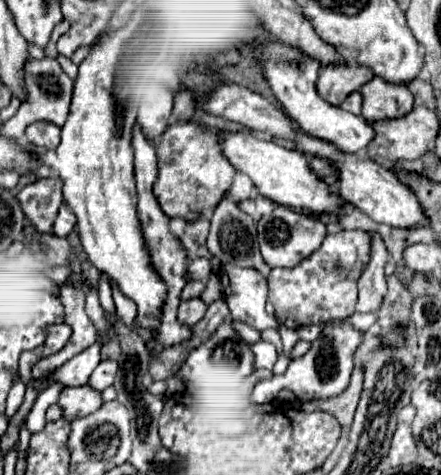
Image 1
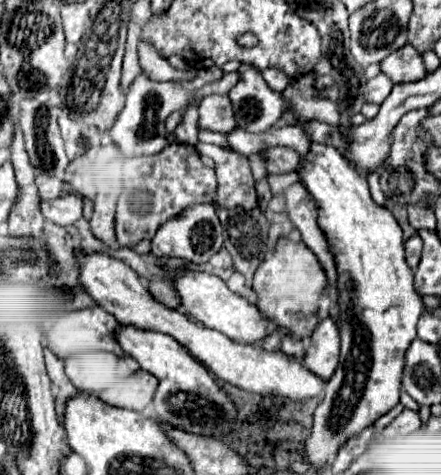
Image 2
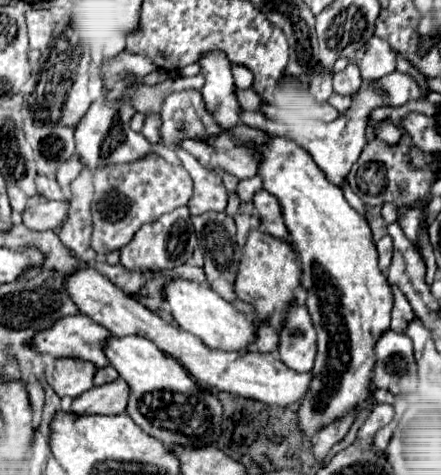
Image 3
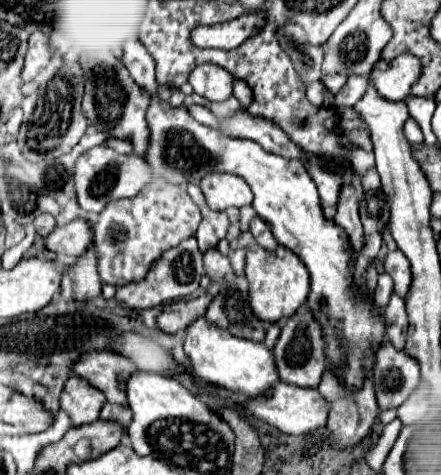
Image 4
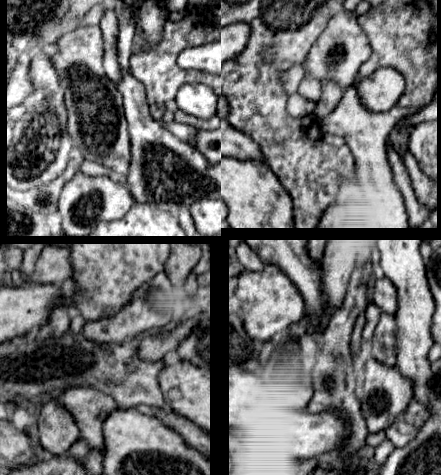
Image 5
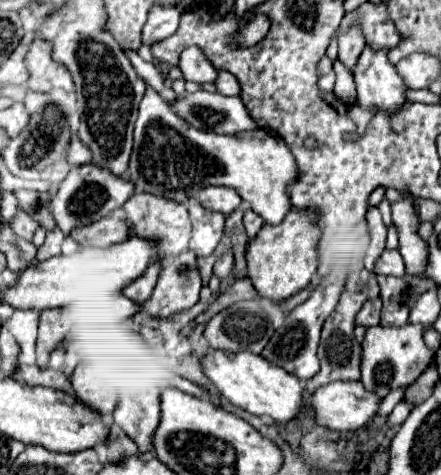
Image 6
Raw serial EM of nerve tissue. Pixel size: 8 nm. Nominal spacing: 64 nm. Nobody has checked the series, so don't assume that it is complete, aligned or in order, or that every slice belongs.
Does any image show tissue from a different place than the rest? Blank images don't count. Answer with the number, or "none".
none

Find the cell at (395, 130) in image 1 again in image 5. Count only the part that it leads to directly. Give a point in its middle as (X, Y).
(89, 407)

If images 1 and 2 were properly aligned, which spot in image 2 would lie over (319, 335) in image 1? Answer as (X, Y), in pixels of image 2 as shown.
(160, 133)

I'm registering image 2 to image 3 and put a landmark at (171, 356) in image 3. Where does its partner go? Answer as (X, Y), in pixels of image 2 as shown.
(195, 354)

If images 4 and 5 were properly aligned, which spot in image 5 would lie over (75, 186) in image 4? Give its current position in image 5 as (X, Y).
(64, 208)

